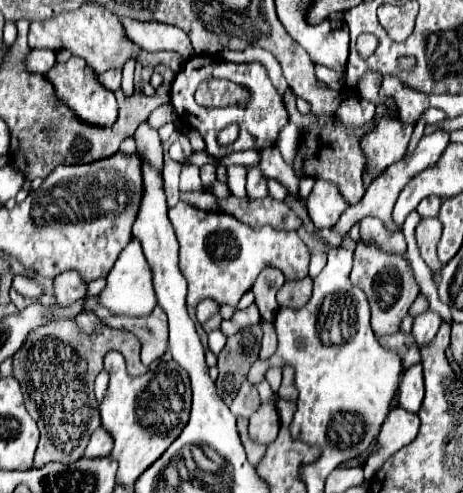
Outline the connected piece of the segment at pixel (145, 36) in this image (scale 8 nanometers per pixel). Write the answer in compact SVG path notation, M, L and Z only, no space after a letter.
M121 18L127 36L139 44L143 50L149 52L157 52L157 50L175 50L179 52L185 60L193 56L193 46L189 36L171 26L171 24L159 24L159 22L137 22L137 20L129 20L129 18Z

